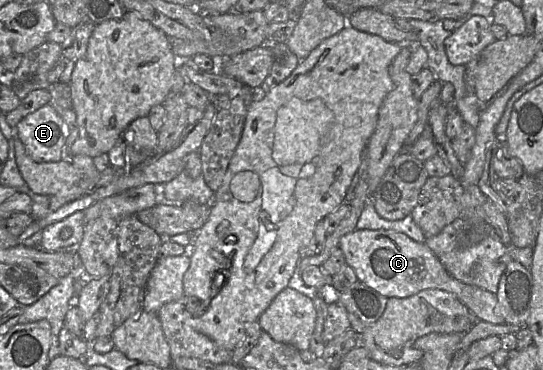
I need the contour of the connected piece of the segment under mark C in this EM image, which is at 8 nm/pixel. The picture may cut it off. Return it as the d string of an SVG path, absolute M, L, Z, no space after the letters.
M356 229L340 238L345 263L355 272L358 280L381 295L406 298L426 289L440 289L455 295L481 321L504 324L501 308L494 293L454 279L433 251L407 235L394 230Z

